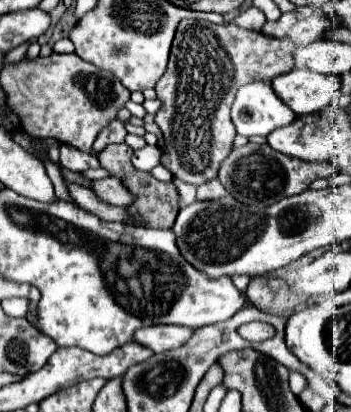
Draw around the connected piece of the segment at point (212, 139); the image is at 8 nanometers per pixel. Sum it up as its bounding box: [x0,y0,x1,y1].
[155,19,293,185]

